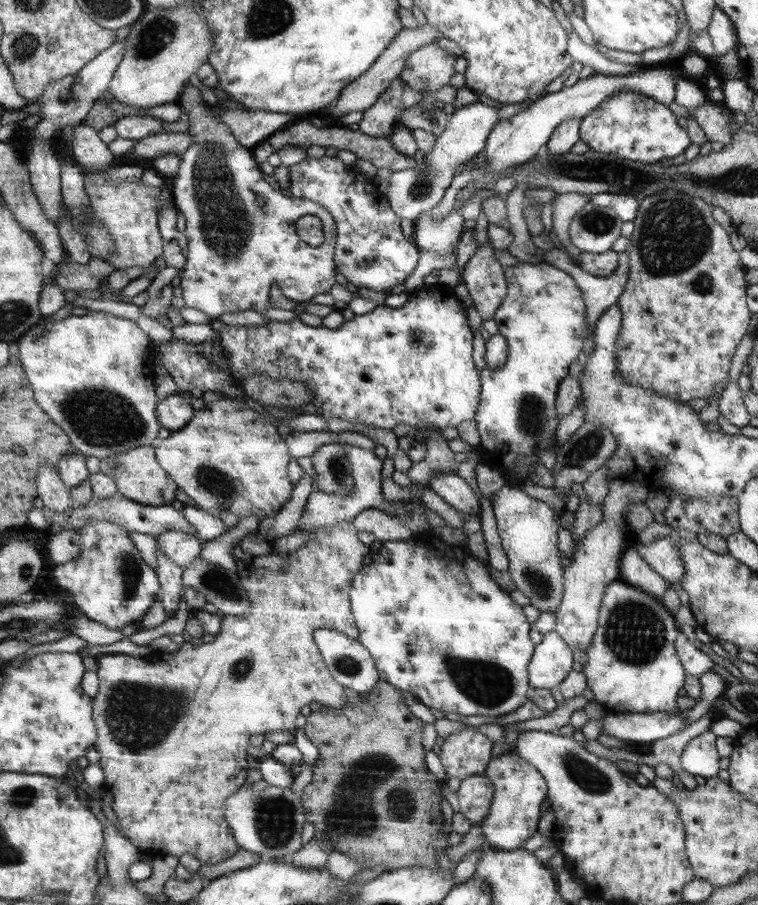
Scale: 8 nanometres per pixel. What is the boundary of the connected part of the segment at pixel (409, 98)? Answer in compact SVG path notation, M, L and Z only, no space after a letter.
M401 78L393 80L378 101L364 111L359 131L368 136L389 139L400 113L423 103L425 97L424 93L412 90Z

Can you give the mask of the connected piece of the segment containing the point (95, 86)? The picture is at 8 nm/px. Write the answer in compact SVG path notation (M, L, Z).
M124 41L115 43L100 52L84 68L76 74L65 76L44 89L44 94L35 102L40 104L38 112L40 122L35 125L34 132L30 136L30 143L25 164L30 172L29 179L39 203L43 205L43 212L52 223L60 214L63 200L61 199L61 162L57 154L56 138L65 126L81 124L92 110L92 106L109 90L112 77L124 56Z

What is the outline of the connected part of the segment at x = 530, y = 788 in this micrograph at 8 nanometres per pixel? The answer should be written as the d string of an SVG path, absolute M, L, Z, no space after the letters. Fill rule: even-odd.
M510 751L494 756L484 772L495 785L495 796L491 802L491 810L478 824L486 837L486 844L498 850L509 851L523 848L523 844L536 834L536 826L542 814L542 804L546 800L546 783L543 773L534 768L519 756L518 752Z

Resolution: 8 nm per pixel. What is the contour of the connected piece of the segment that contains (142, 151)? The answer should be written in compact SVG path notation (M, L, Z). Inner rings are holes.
M162 131L158 134L146 136L137 140L130 152L129 157L140 157L140 158L156 158L163 154L181 155L192 142L189 133Z

